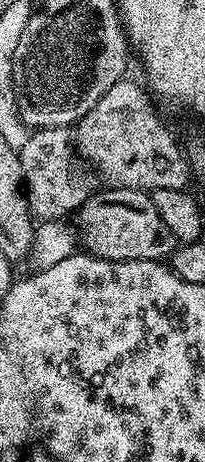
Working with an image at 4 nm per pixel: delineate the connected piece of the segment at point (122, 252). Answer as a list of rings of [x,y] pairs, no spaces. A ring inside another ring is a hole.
[[[105,187],[104,192],[93,191],[88,201],[80,207],[78,213],[78,240],[84,244],[91,255],[103,260],[113,260],[114,262],[130,262],[131,260],[159,260],[167,261],[172,253],[176,251],[178,242],[174,234],[170,232],[170,226],[162,222],[162,217],[158,215],[158,209],[154,207],[151,195],[141,192],[139,188],[109,188]]]

